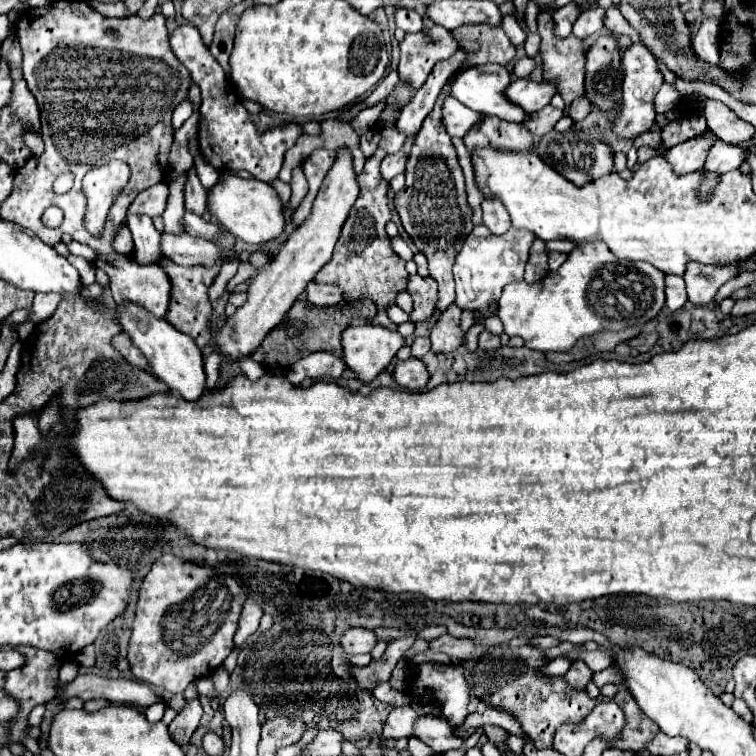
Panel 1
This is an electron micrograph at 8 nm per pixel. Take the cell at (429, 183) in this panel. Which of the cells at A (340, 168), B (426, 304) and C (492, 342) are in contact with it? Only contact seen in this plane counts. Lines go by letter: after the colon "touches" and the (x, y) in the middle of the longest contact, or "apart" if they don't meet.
A: apart
B: touches (437, 289)
C: apart

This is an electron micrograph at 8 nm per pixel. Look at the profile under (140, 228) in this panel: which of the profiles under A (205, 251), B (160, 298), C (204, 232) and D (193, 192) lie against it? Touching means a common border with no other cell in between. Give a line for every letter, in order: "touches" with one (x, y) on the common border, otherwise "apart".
A: touches (159, 246)
B: touches (142, 264)
C: apart
D: apart

